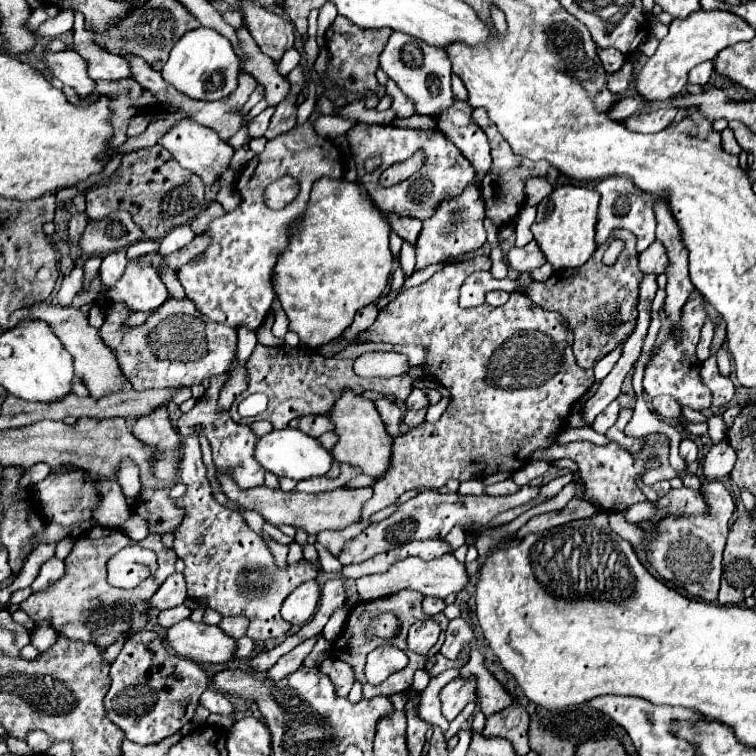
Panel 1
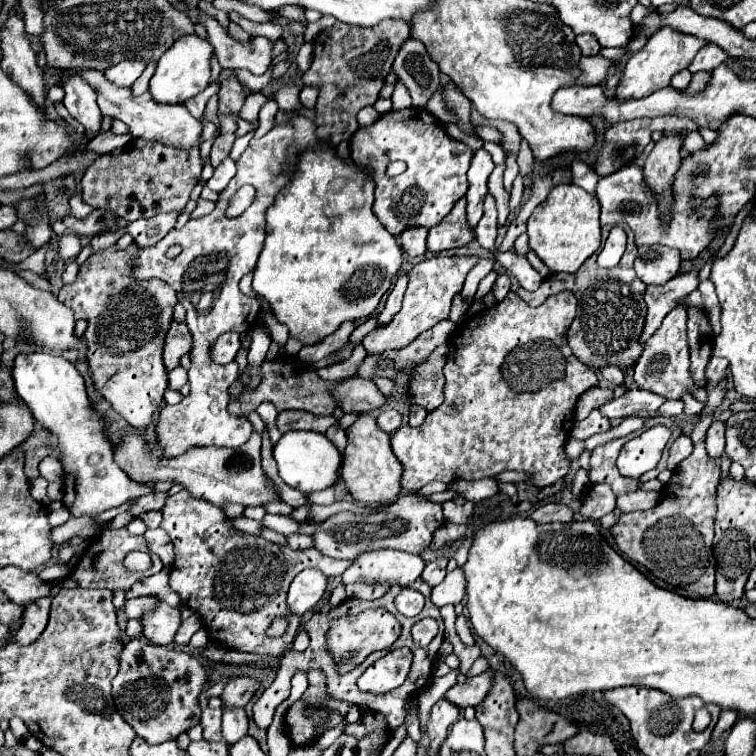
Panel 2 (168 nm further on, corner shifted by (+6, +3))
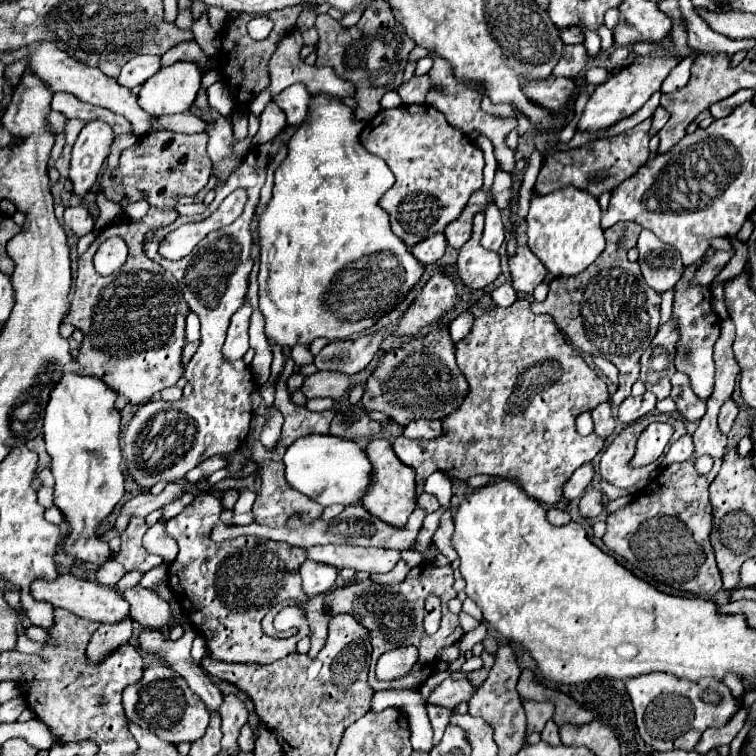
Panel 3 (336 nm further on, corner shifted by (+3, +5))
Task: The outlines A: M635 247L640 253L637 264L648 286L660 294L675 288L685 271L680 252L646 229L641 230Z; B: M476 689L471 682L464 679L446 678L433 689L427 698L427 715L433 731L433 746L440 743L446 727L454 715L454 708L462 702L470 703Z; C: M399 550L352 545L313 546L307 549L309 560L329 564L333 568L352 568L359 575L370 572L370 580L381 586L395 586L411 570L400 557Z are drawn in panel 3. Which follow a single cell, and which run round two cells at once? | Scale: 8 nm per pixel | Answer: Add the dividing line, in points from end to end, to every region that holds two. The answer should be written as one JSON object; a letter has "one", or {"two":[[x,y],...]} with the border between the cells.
{"A":"one","B":{"two":[[427,705],[430,703],[437,704],[449,707],[453,711]]},"C":{"two":[[401,559],[389,571],[372,574]]}}

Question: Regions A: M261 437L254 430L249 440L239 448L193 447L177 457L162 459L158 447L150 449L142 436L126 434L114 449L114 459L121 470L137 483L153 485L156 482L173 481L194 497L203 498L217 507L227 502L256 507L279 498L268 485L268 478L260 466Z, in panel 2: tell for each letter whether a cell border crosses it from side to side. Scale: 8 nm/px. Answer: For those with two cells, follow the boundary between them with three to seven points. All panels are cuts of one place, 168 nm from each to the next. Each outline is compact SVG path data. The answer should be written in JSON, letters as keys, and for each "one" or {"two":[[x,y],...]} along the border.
{"A":"one"}

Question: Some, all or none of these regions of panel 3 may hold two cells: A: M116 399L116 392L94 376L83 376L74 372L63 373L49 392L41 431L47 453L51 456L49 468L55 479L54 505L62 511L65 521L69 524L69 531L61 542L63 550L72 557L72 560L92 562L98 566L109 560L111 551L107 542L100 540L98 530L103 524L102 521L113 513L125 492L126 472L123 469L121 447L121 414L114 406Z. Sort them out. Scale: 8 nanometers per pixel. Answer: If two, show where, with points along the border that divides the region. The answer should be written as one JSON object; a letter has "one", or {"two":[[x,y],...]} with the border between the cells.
{"A":"one"}

